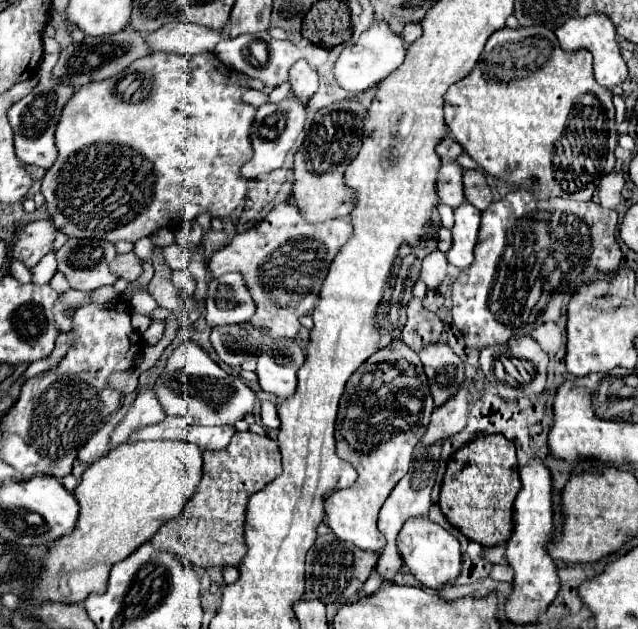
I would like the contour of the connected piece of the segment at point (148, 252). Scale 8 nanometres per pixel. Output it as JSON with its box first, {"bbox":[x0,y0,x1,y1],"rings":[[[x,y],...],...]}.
{"bbox":[133,237,155,261],"rings":[[[143,237],[141,241],[135,241],[133,243],[133,253],[137,257],[141,257],[141,259],[147,259],[147,261],[153,259],[153,249],[155,249],[155,245],[151,243],[149,237]]]}

